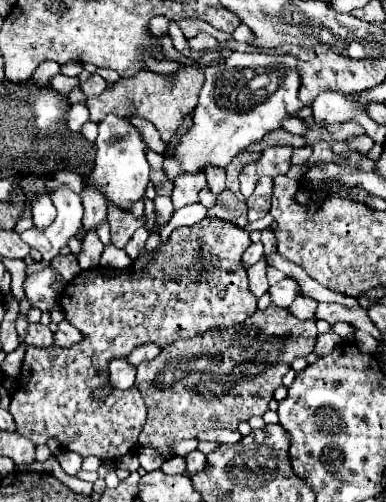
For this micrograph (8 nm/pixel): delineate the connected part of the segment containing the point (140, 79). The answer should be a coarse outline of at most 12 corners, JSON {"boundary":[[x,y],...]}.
{"boundary":[[202,68],[140,70],[86,96],[92,122],[110,112],[150,120],[168,142],[196,108]]}

